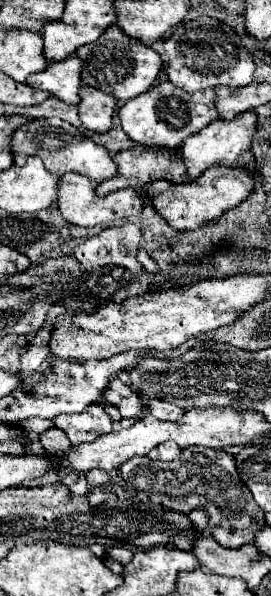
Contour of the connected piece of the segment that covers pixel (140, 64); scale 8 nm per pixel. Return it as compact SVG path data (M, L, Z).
M109 24L109 28L95 42L77 48L75 56L79 56L83 62L81 80L87 86L111 94L119 102L127 102L147 92L161 70L161 56L139 40L129 40L129 36L125 36L117 24Z

